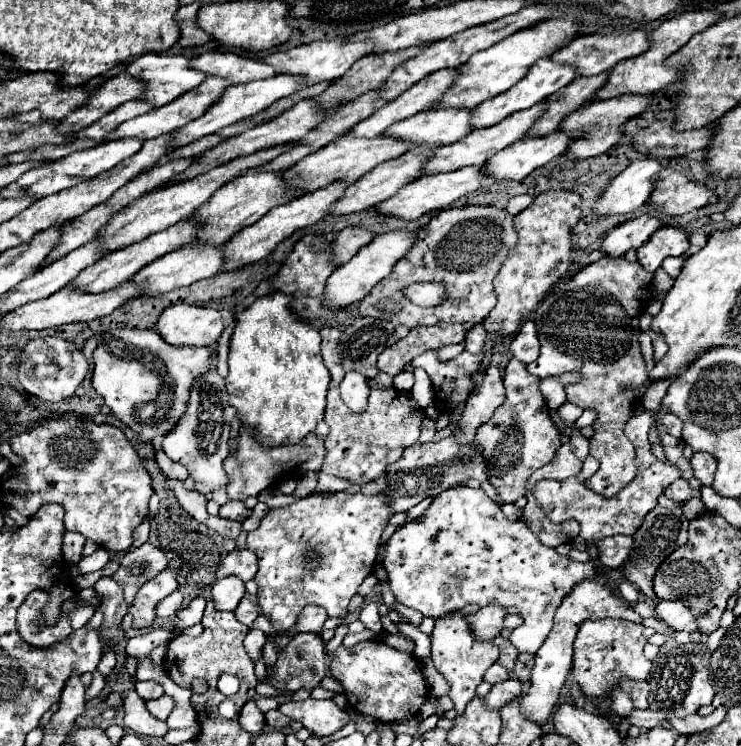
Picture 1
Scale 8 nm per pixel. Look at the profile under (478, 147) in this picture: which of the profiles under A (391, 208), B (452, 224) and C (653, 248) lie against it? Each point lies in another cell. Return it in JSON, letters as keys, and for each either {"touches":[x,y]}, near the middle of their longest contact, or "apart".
{"A":{"touches":[452,170]},"B":"apart","C":"apart"}

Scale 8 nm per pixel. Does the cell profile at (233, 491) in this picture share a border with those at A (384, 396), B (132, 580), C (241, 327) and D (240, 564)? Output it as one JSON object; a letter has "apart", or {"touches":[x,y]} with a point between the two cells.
{"A":{"touches":[324,443]},"B":"apart","C":{"touches":[282,444]},"D":"apart"}

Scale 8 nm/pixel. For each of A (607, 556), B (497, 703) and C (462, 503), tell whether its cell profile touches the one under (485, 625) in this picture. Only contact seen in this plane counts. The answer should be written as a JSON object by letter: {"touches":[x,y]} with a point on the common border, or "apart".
{"A":"apart","B":"apart","C":{"touches":[493,604]}}

